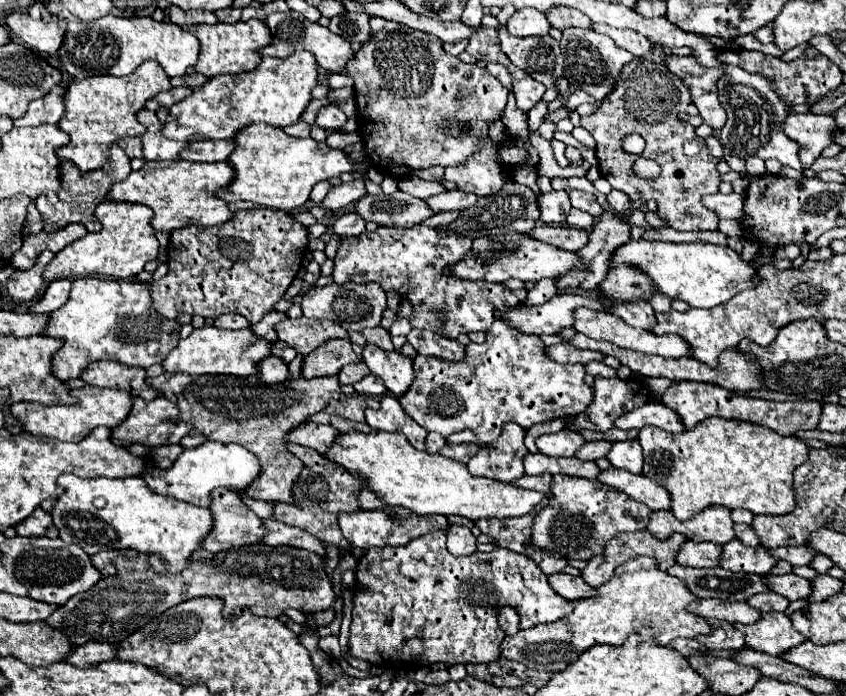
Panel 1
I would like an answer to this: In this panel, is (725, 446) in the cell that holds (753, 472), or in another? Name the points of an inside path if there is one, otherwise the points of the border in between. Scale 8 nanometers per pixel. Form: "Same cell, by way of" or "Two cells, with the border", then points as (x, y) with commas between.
Same cell, by way of (737, 462)

